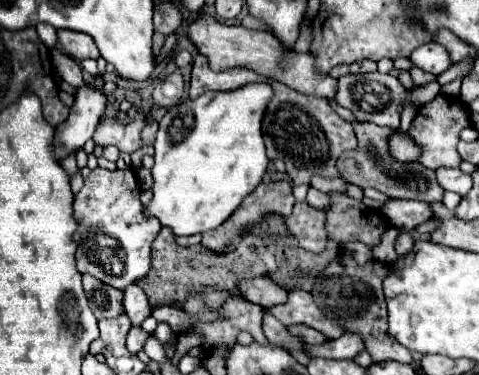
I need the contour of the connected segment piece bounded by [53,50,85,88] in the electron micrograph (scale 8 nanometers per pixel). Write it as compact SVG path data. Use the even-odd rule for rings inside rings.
M53 50L53 62L57 64L57 70L59 70L59 74L61 74L61 78L65 82L69 82L75 88L79 88L79 86L85 84L83 70L81 70L81 66L73 58L69 58L69 56Z

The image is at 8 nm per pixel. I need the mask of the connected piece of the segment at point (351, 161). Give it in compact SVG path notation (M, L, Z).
M355 122L353 124L357 132L357 148L349 150L341 160L337 160L337 168L341 172L341 178L345 178L349 184L355 184L359 188L377 188L385 192L389 198L403 198L403 200L421 200L421 202L443 202L445 190L437 184L435 170L425 168L423 164L411 164L411 162L397 162L387 152L387 142L397 132L395 128L385 128L369 122Z

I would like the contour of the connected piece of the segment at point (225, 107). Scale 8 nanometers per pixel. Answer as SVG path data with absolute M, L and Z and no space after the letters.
M247 84L233 92L205 92L197 100L187 100L185 106L193 116L183 116L183 102L171 106L155 134L155 164L151 168L153 198L145 204L145 216L157 218L161 226L171 228L175 236L193 236L223 224L241 200L257 188L267 170L269 158L261 136L261 120L271 94L269 84Z

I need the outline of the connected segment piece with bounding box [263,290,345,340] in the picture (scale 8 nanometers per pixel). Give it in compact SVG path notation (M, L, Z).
M301 290L291 292L287 304L273 306L273 308L267 308L267 310L263 310L263 312L273 314L277 320L281 320L281 322L287 324L287 326L291 326L291 324L311 326L311 328L323 332L329 340L339 338L339 336L345 332L343 326L339 326L337 322L329 320L329 318L319 310L319 306L315 304L315 300L313 300L311 294L301 292Z

